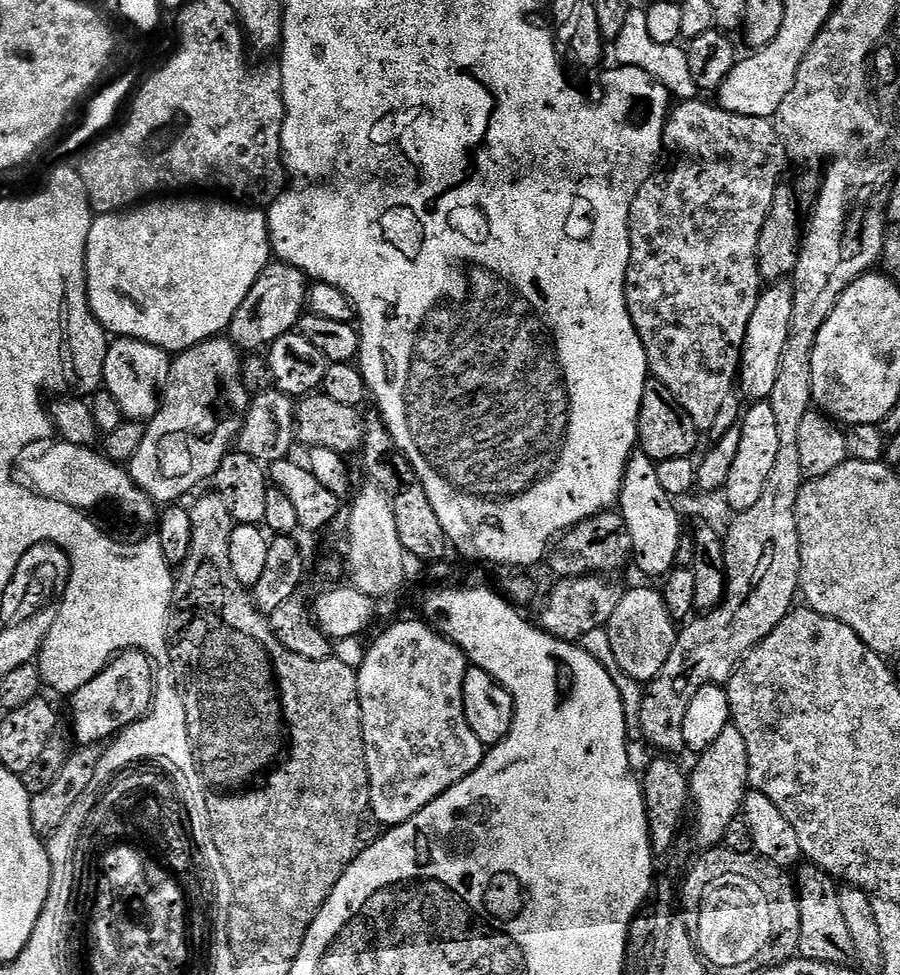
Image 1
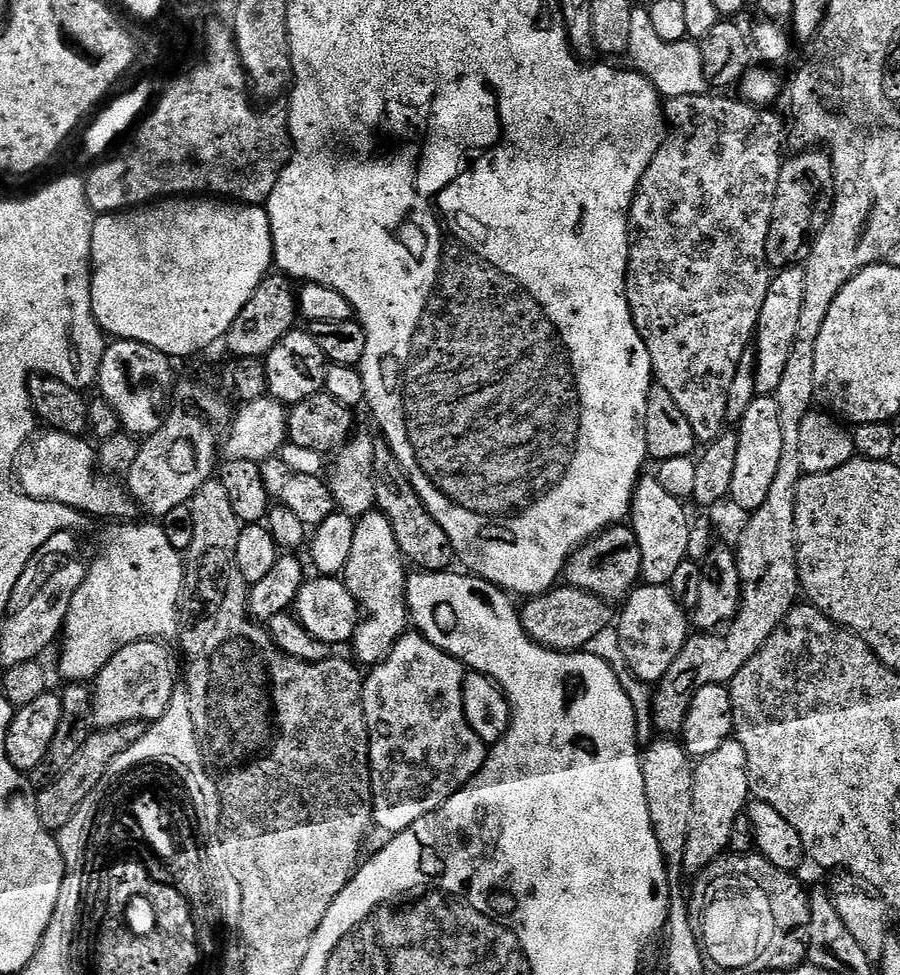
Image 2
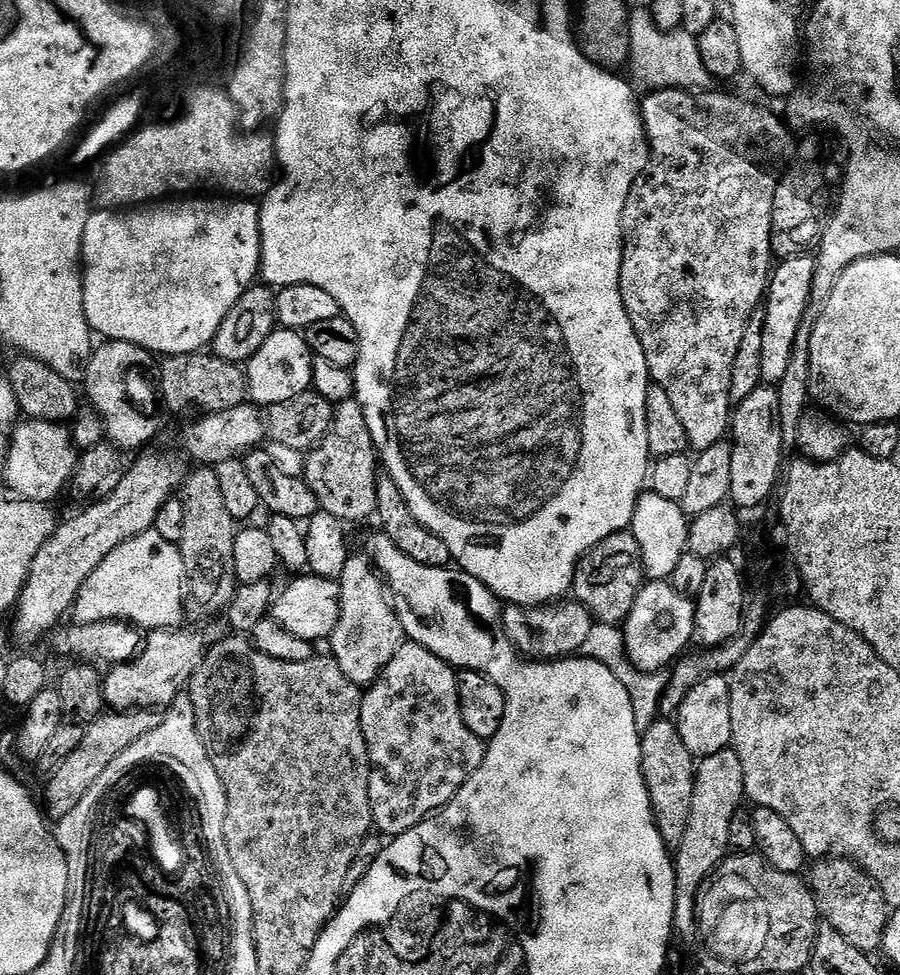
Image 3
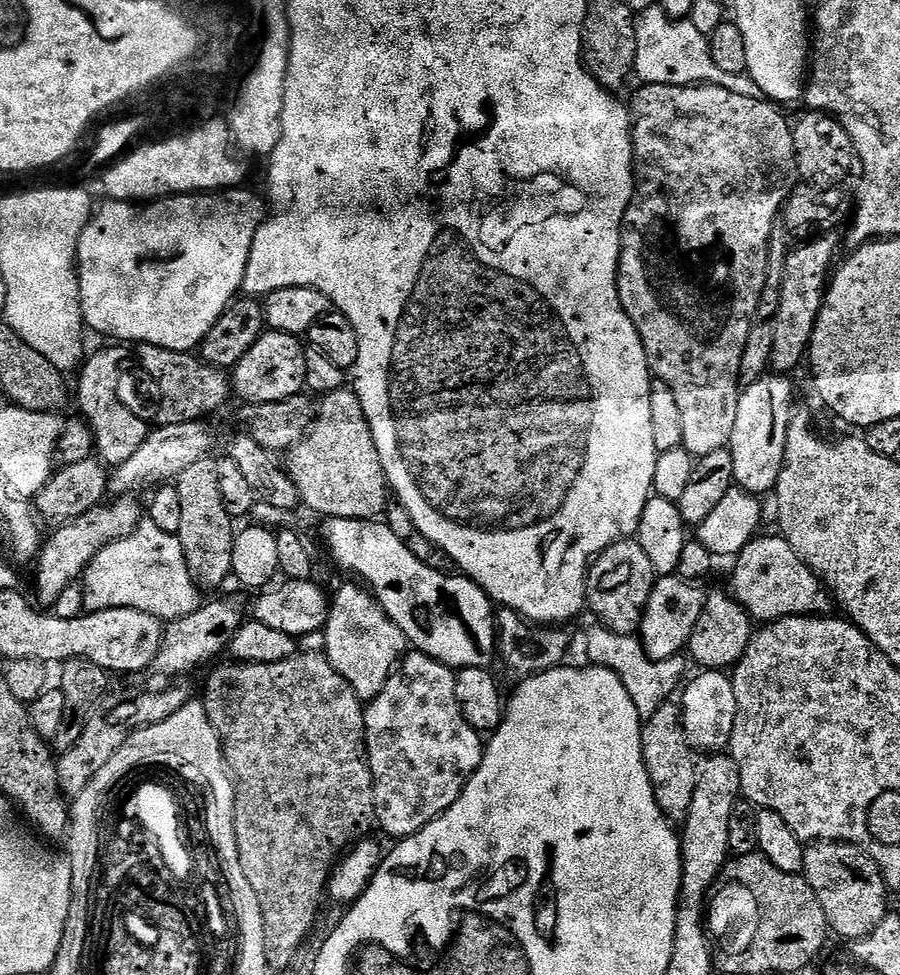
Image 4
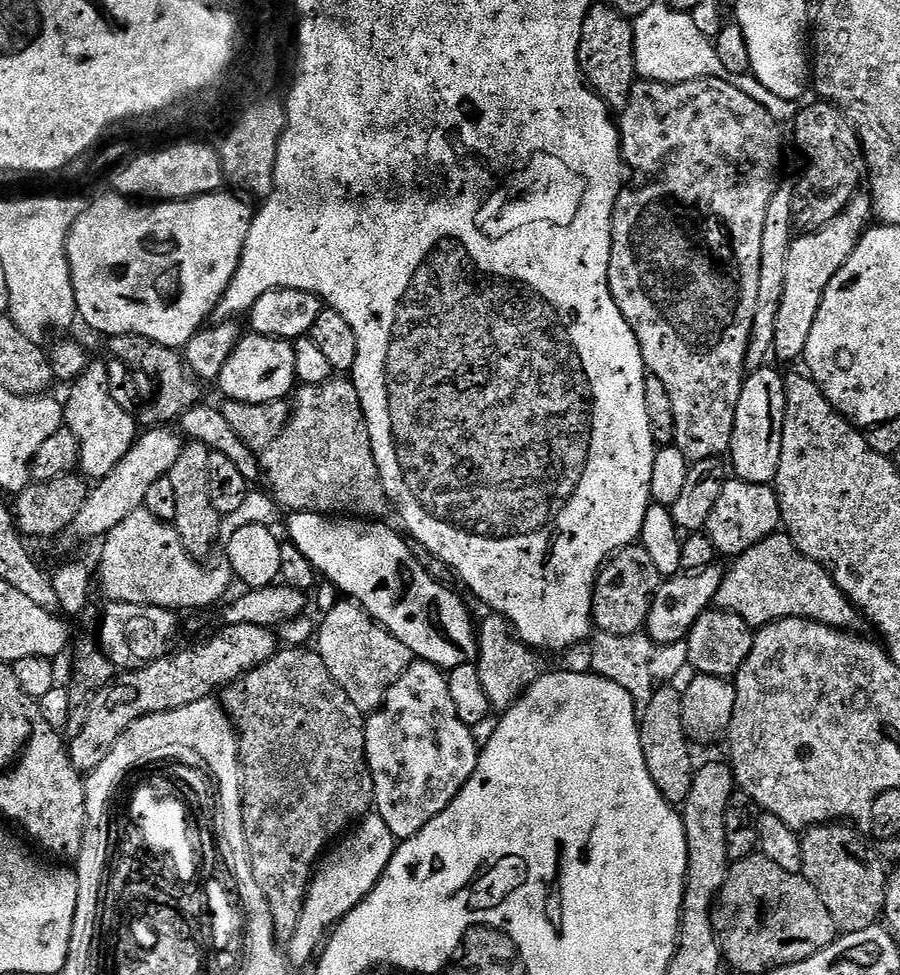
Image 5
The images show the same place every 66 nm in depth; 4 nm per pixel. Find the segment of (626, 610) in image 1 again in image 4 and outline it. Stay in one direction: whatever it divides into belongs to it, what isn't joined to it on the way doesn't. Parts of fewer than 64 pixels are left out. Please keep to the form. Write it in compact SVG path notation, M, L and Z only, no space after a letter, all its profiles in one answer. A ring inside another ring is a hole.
M678 574L657 579L638 629L640 645L644 647L647 656L661 660L679 656L687 649L690 634L694 634L694 626L698 626L698 618L704 609L706 592L700 588L703 587L699 583L684 580Z

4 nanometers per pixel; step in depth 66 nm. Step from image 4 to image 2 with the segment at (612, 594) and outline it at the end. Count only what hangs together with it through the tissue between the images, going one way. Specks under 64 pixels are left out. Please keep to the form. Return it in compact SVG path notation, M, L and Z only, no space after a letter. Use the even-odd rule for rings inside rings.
M613 526L599 532L591 540L585 540L568 557L562 576L573 588L585 588L587 592L595 592L597 596L603 596L609 602L620 602L637 587L641 579L641 566L642 550L631 527Z

